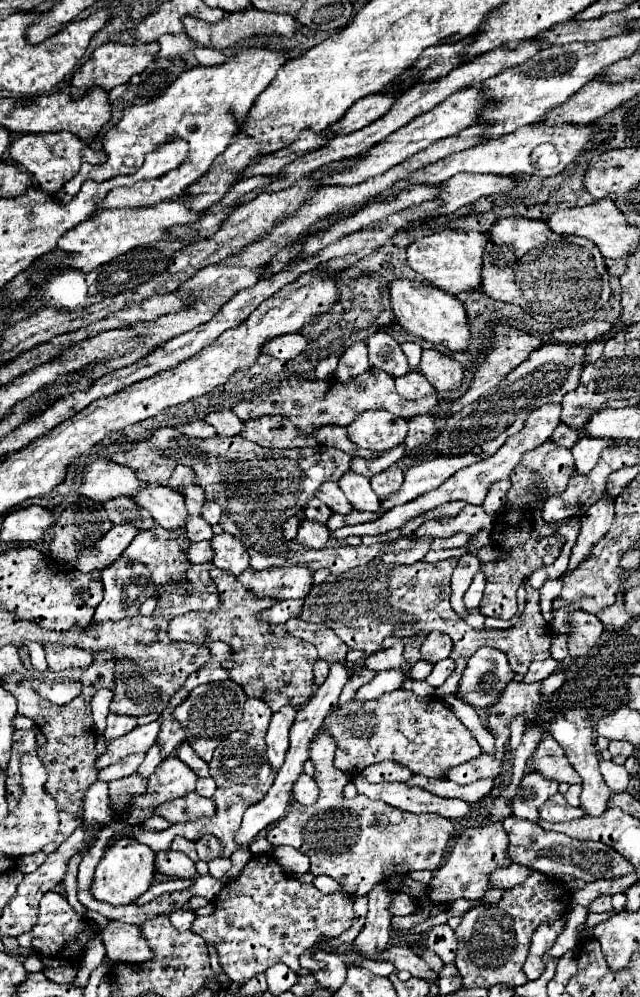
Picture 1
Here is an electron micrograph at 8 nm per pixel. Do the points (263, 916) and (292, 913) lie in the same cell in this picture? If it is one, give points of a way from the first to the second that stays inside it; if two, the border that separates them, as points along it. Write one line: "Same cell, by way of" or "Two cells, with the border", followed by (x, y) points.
Same cell, by way of (277, 912)

